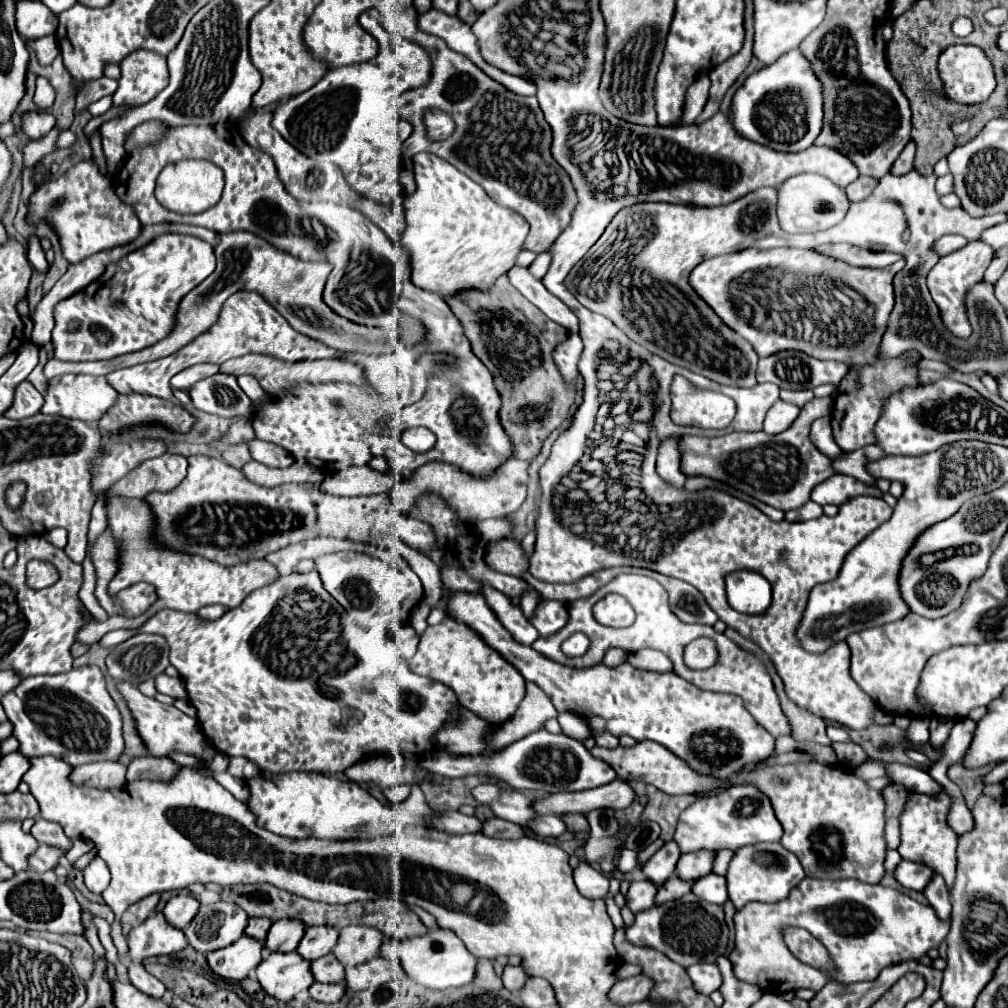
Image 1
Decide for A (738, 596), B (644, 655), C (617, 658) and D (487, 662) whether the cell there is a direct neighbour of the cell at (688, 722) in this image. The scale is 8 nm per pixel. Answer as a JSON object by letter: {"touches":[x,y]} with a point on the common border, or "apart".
{"A":"apart","B":{"touches":[647,669]},"C":{"touches":[613,667]},"D":{"touches":[488,644]}}

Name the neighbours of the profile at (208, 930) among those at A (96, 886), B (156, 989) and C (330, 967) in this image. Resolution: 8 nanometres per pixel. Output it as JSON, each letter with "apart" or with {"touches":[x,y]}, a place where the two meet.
{"A":"apart","B":{"touches":[185,936]},"C":"apart"}

